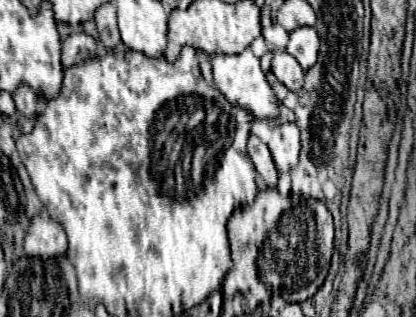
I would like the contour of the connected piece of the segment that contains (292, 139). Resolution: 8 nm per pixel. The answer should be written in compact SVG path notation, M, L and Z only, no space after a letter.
M258 120L253 123L252 133L267 142L278 173L288 173L296 167L300 153L300 131L296 123Z

